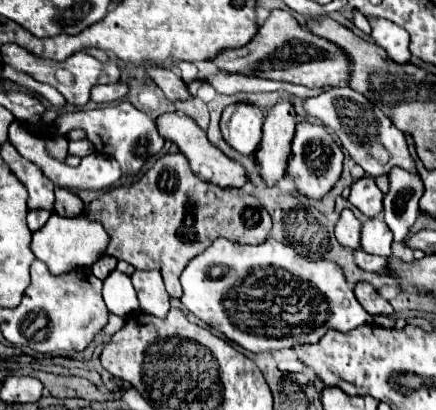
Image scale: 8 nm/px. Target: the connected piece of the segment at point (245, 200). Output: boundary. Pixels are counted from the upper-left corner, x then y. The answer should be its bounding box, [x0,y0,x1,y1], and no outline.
[89,153,271,297]

